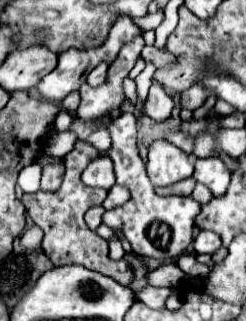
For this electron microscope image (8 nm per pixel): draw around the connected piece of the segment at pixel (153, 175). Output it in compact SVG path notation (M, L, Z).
M155 140L149 148L147 176L153 186L169 186L193 176L193 158L167 140Z

